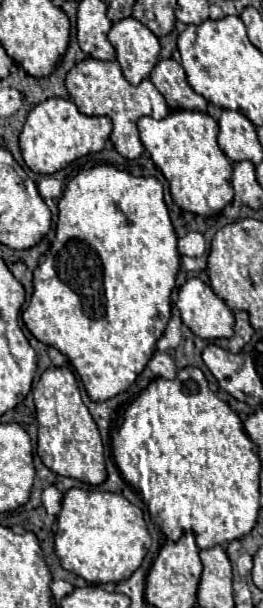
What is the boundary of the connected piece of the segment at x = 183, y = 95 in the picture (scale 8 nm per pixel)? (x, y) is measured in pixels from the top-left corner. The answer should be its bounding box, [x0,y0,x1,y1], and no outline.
[151,58,207,110]

